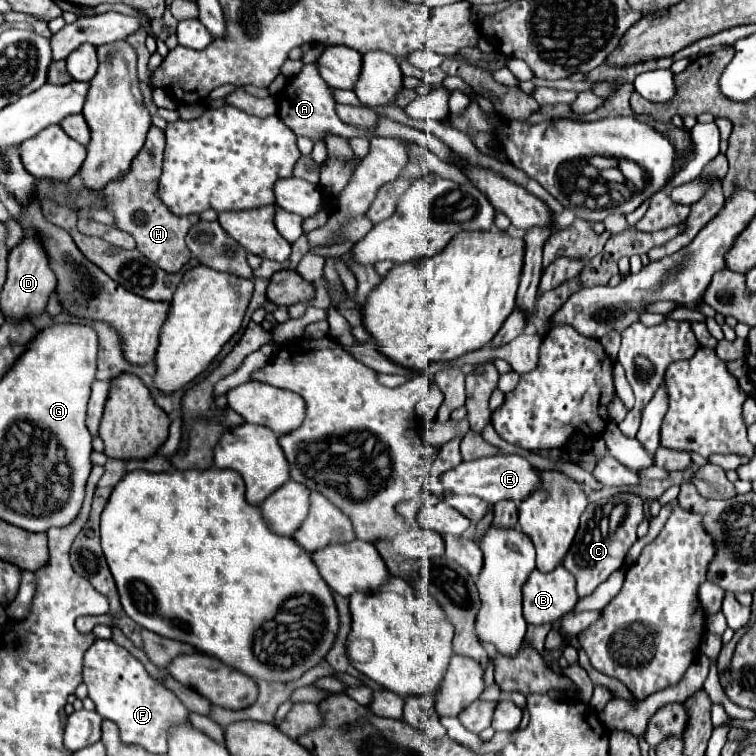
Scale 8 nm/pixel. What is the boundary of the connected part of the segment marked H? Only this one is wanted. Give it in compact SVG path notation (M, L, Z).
M151 126L147 140L143 144L143 150L133 158L131 170L123 174L123 178L117 178L115 182L109 182L103 188L103 196L107 198L107 210L115 216L115 226L129 232L135 242L137 250L147 256L151 262L155 262L159 268L167 272L177 272L181 266L191 258L189 248L185 246L185 234L189 228L199 222L197 214L191 216L175 216L167 210L167 206L157 196L157 182L161 176L161 162L163 162L163 148L165 148L165 134L161 128Z

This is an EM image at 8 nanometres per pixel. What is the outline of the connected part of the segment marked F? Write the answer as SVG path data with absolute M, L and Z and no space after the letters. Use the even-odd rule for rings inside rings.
M97 638L87 648L83 662L83 682L89 688L89 698L95 702L95 710L119 726L121 740L125 744L139 744L153 754L165 754L167 726L189 720L187 708L179 702L179 698L163 684L153 680L145 672L143 664L113 640Z

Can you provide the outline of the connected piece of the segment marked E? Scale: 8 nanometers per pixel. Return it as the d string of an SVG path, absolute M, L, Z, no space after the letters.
M497 454L487 458L477 458L469 462L461 462L459 466L443 472L439 476L443 488L455 496L467 494L467 496L479 496L485 502L499 502L499 500L515 500L521 502L531 494L531 490L539 488L539 476L535 474L535 468L529 464L527 458L519 454Z

